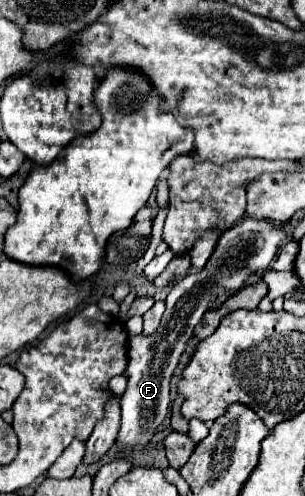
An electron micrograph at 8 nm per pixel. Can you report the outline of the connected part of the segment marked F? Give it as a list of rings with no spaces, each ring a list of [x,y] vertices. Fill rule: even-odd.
[[[245,219],[237,223],[235,229],[229,229],[219,237],[219,243],[203,271],[187,275],[171,287],[165,299],[167,309],[163,313],[157,331],[151,335],[129,337],[127,391],[121,397],[121,427],[115,439],[117,451],[133,453],[133,451],[143,451],[149,445],[151,437],[155,435],[155,431],[169,413],[169,401],[171,401],[169,383],[175,373],[175,367],[179,365],[187,341],[193,337],[195,325],[201,321],[203,313],[207,313],[211,297],[225,289],[239,289],[251,273],[269,269],[283,239],[285,231],[281,227],[273,227],[267,221]]]

